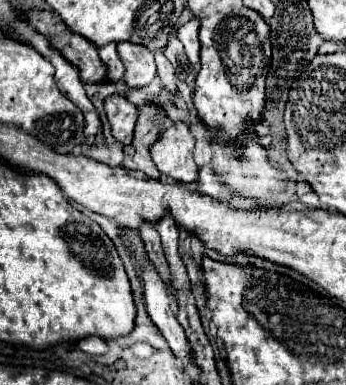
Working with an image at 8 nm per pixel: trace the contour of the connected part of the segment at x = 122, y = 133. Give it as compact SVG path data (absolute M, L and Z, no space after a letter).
M113 94L105 100L105 112L107 112L107 120L111 124L113 136L121 144L131 144L133 128L137 122L137 108L125 96Z

